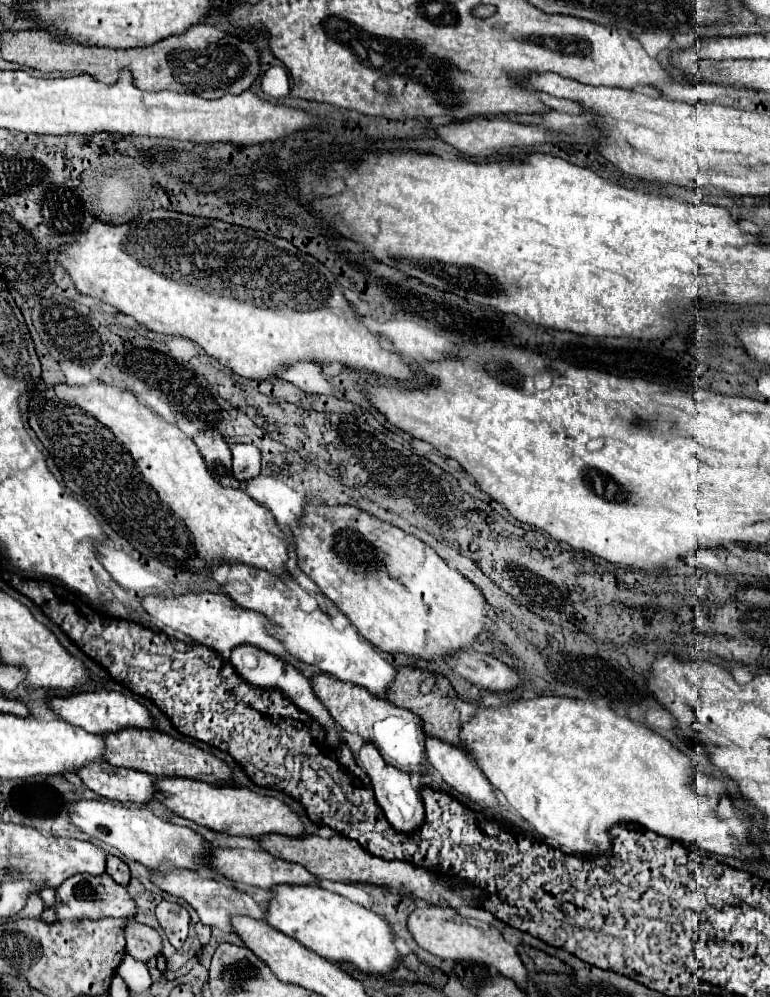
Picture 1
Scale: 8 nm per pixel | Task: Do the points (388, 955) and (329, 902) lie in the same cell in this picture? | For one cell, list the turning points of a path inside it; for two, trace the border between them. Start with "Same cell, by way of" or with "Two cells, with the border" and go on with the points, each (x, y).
Same cell, by way of (357, 942)

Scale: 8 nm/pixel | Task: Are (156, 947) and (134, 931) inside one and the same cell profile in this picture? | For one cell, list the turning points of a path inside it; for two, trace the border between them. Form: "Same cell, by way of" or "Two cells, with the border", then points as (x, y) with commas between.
Same cell, by way of (154, 941)

